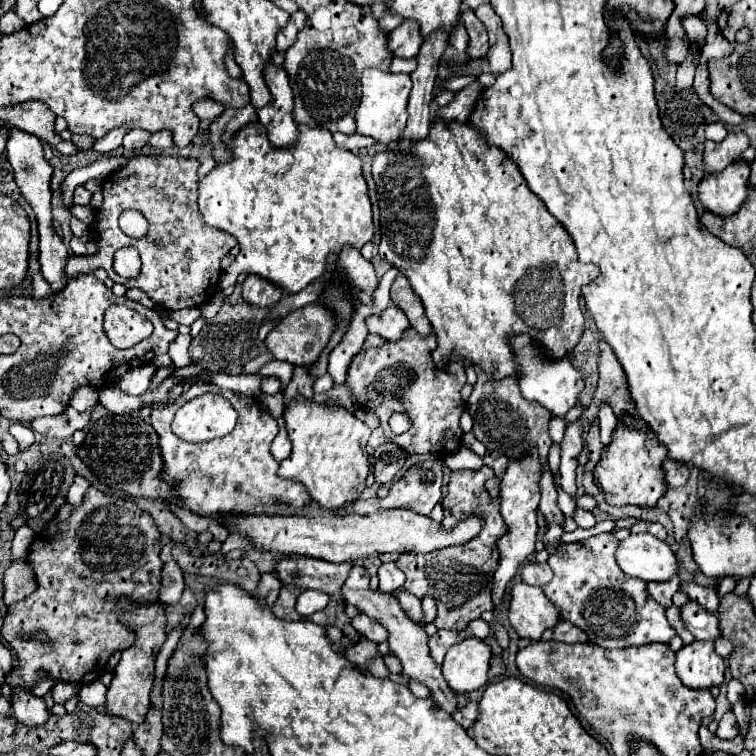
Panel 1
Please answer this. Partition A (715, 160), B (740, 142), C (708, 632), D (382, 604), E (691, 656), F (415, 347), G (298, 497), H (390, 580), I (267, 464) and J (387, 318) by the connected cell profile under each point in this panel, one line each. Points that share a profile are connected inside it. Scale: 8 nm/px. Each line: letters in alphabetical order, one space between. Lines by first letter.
A B
C
D
E
F
G I
H
J

